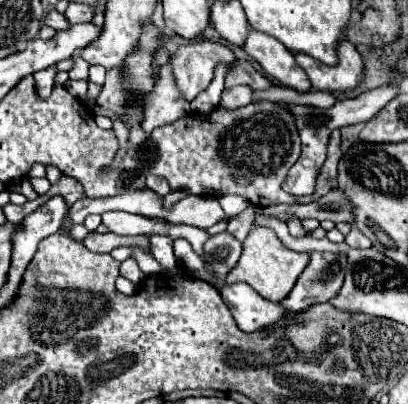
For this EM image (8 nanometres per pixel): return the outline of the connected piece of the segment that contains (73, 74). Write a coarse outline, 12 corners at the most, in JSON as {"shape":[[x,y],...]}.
{"shape":[[75,57],[75,67],[69,79],[87,81],[89,65]]}

